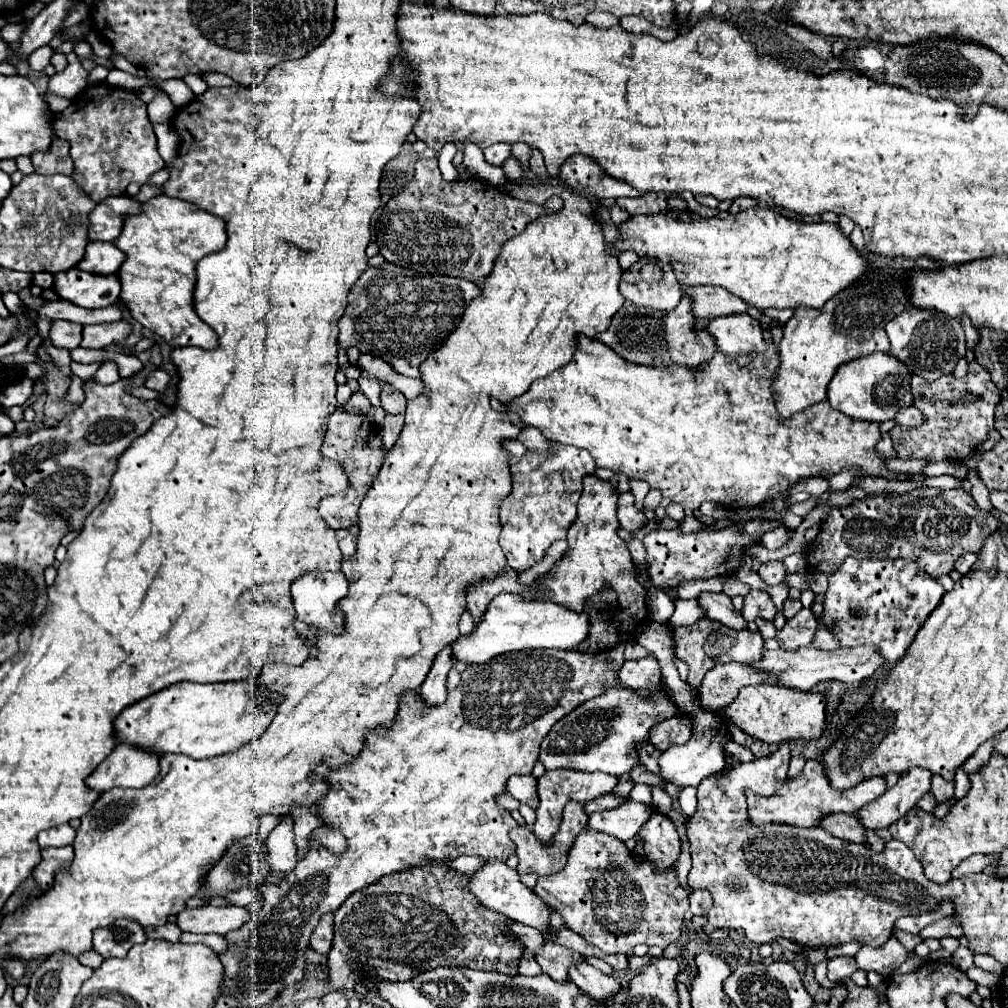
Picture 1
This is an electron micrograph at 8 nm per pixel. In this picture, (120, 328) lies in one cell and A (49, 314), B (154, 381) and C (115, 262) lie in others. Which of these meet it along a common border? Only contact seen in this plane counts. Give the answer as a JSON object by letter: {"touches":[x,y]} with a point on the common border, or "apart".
{"A":{"touches":[102,322]},"B":"apart","C":"apart"}

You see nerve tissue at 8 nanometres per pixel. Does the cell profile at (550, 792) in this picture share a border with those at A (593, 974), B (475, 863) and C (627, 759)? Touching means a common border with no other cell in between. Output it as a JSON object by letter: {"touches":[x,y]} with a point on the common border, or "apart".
{"A":"apart","B":"apart","C":{"touches":[584,771]}}

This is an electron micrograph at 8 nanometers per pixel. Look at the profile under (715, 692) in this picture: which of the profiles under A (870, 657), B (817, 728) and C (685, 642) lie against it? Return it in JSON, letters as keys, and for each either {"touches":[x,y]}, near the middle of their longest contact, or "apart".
{"A":{"touches":[763,672]},"B":{"touches":[740,689]},"C":{"touches":[704,676]}}

